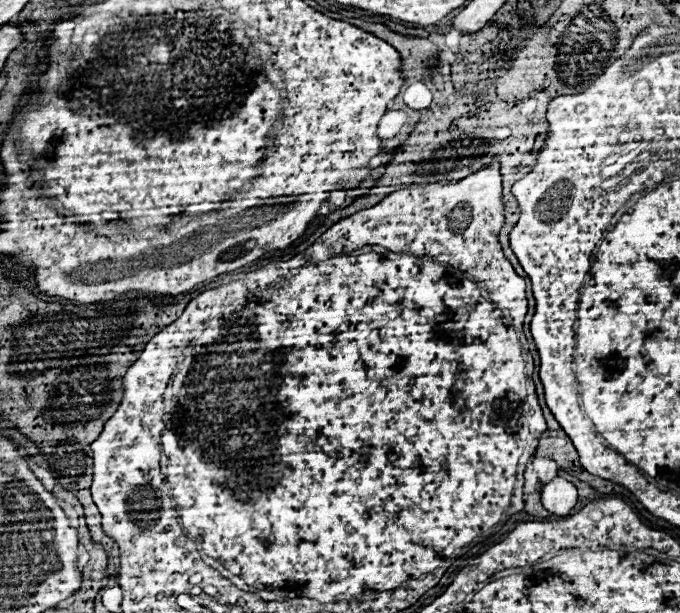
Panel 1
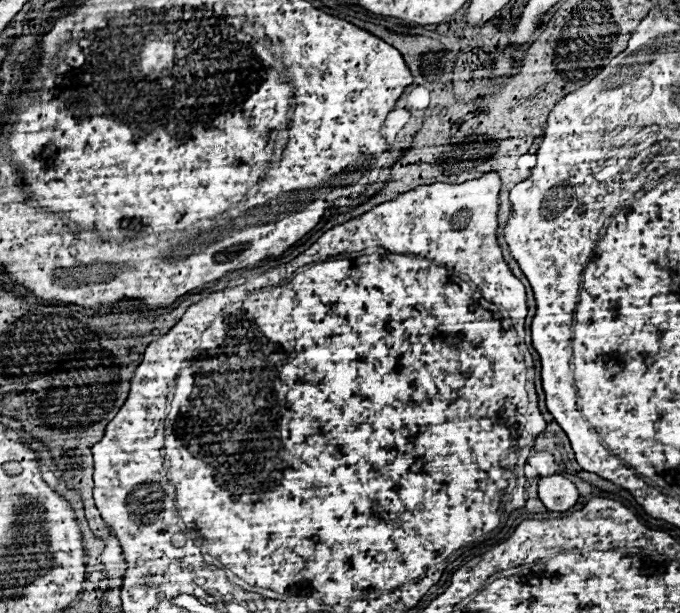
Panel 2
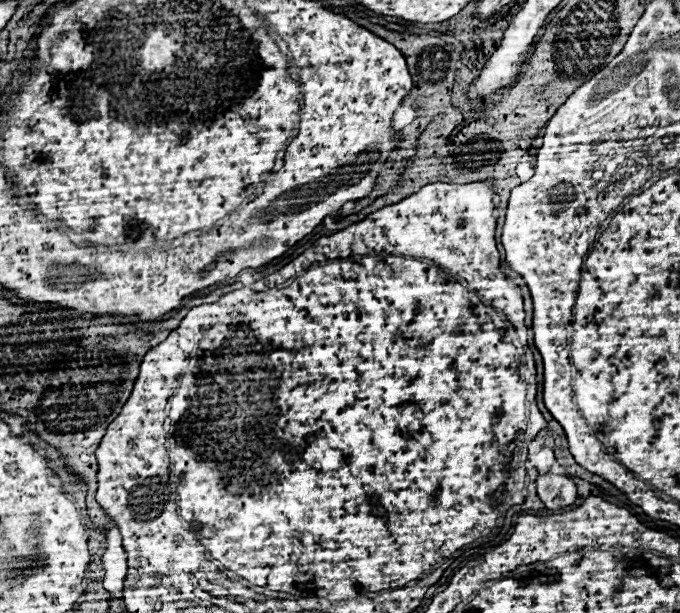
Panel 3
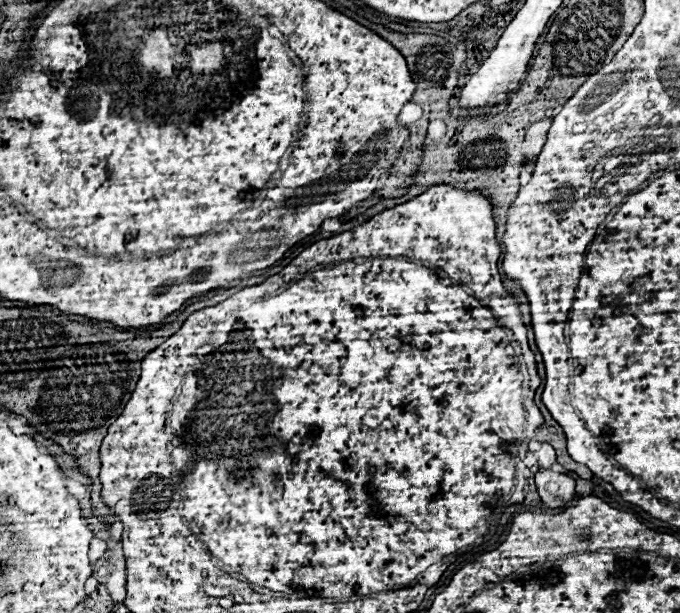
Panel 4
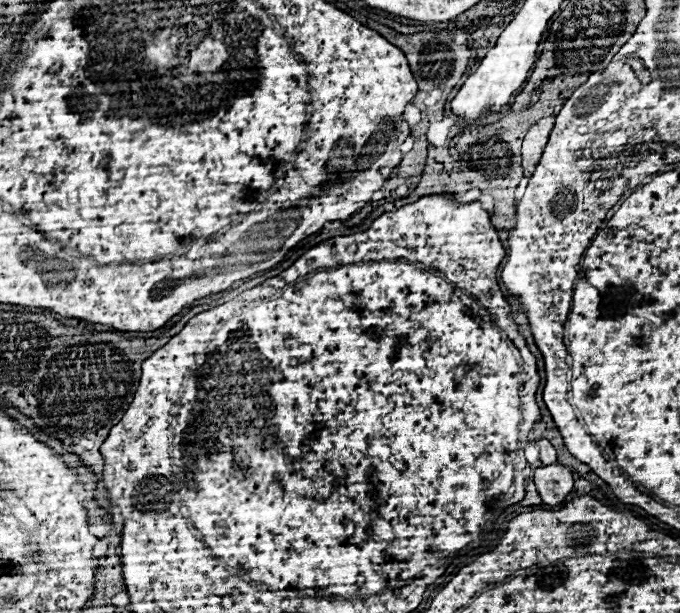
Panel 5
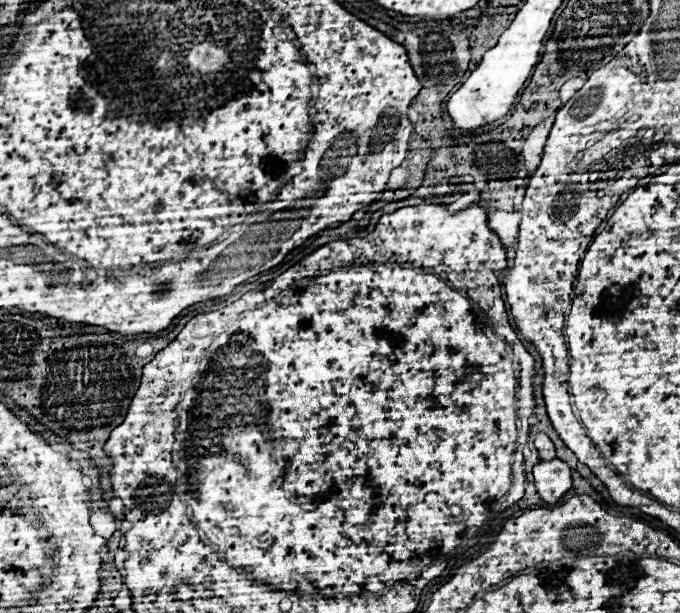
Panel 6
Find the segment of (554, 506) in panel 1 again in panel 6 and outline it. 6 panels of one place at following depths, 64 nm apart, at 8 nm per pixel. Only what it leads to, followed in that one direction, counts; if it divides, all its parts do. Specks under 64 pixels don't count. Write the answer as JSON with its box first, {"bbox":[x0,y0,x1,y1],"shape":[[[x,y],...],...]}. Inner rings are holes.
{"bbox":[534,458,572,504],"shape":[[[558,458],[550,462],[540,462],[534,466],[534,482],[536,490],[544,502],[554,504],[558,502],[570,488],[572,488],[572,474],[570,466]]]}

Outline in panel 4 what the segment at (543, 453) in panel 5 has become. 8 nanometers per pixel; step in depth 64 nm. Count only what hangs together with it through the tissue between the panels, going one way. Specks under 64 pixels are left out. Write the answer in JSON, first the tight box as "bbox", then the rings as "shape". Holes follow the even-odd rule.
{"bbox":[538,442,556,468],"shape":[[[544,442],[542,448],[538,450],[538,464],[540,464],[540,468],[551,468],[554,463],[556,463],[556,452],[550,444]]]}

